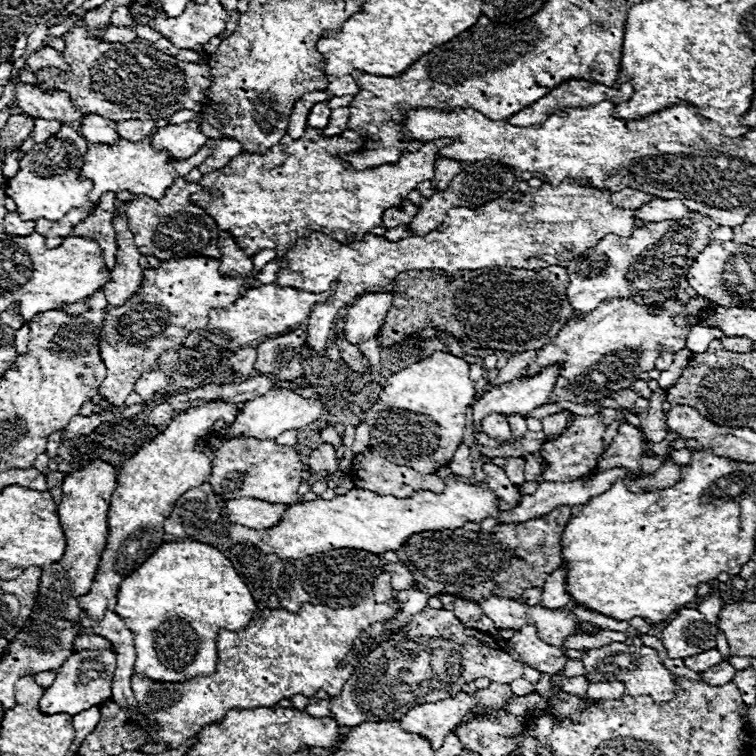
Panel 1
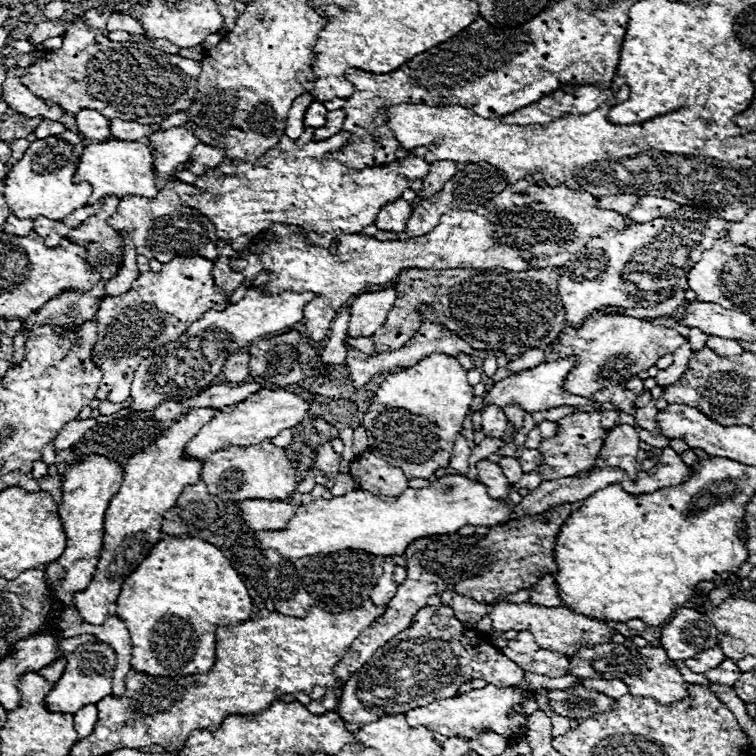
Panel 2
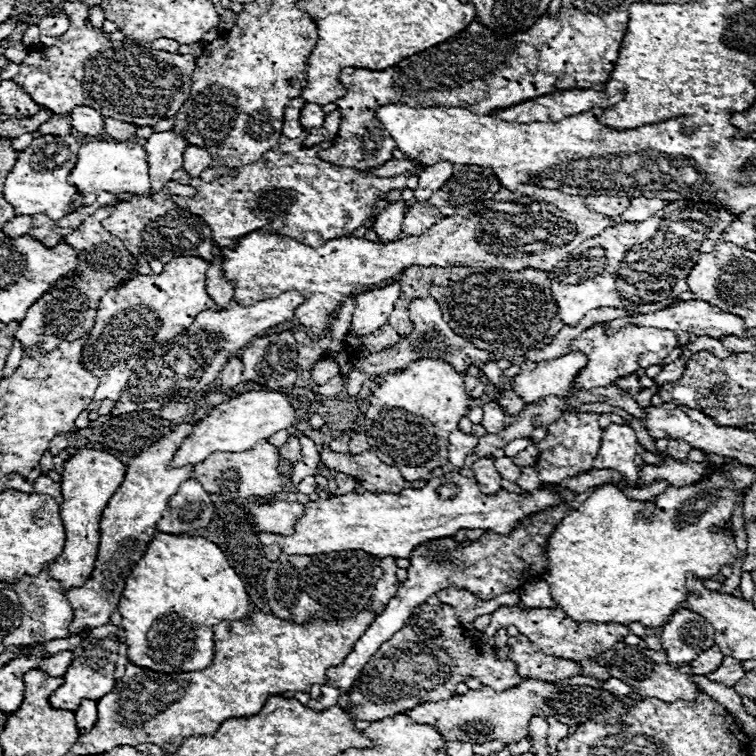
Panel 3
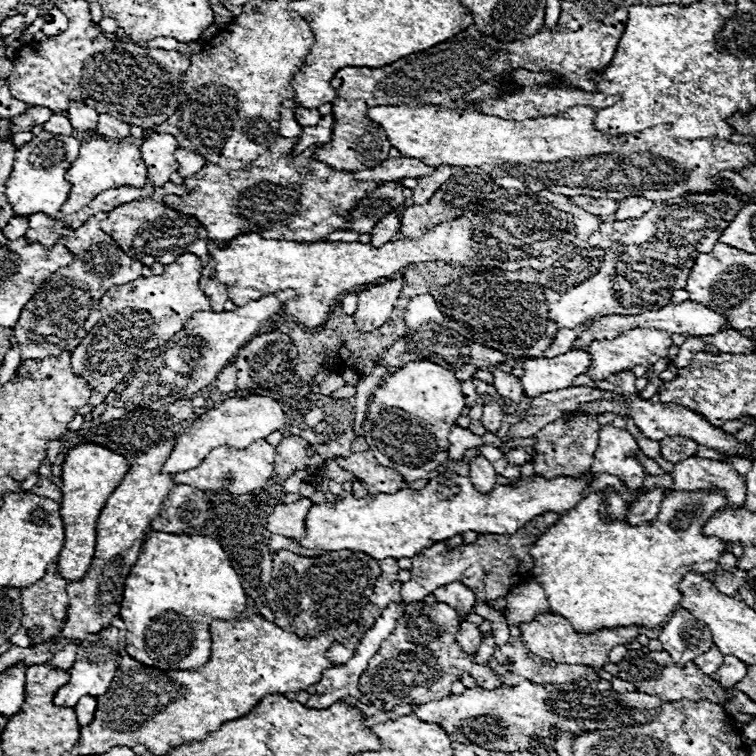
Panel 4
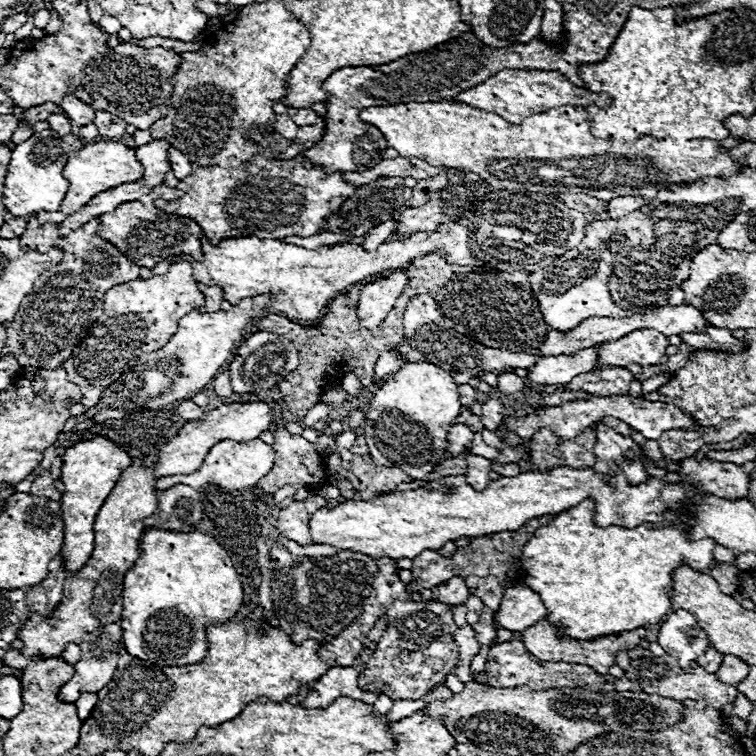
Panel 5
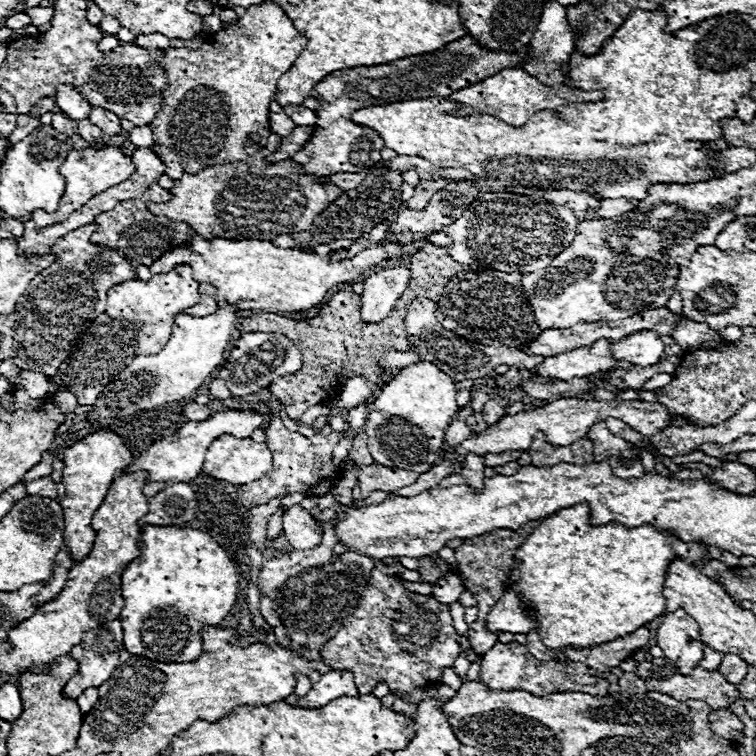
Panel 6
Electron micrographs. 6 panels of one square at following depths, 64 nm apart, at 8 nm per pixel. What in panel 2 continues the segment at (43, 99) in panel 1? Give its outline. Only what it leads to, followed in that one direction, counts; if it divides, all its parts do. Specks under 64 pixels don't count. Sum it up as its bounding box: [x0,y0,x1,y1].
[2,68,64,120]

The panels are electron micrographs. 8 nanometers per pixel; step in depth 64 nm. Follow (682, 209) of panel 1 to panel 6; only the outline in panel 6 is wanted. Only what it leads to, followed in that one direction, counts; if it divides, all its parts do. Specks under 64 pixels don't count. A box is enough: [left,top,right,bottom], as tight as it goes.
[598,198,638,218]

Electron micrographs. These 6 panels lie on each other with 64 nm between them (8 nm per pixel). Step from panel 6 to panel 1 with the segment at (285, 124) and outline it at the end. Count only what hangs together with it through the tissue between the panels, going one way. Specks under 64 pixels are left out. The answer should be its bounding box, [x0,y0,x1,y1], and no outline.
[288,92,330,140]

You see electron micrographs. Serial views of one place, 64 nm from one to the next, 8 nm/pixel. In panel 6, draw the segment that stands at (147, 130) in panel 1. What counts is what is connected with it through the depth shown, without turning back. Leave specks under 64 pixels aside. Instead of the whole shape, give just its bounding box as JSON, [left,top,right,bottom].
[88,106,122,136]

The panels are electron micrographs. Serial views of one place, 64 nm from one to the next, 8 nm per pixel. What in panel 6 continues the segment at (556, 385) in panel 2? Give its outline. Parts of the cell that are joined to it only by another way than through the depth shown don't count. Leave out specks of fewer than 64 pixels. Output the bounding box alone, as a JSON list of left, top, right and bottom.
[538,338,616,382]

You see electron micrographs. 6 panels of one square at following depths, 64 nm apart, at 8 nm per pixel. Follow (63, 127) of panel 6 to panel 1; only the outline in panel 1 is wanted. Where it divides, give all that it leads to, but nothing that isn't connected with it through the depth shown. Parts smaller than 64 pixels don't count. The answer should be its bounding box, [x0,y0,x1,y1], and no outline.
[32,118,62,142]

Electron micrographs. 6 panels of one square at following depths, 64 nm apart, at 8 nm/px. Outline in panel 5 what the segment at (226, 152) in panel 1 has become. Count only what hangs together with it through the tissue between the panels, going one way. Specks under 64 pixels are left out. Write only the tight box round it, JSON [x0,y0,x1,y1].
[170,148,194,178]

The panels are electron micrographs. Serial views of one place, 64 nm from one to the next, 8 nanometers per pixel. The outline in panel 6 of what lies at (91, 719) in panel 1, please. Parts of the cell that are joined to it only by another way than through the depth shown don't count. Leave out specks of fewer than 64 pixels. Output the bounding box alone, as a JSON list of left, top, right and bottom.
[76,688,98,714]

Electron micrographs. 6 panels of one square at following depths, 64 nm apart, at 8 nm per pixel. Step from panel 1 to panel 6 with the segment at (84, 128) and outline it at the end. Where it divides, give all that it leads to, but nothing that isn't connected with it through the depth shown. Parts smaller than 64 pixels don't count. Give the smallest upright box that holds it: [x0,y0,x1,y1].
[56,84,90,120]

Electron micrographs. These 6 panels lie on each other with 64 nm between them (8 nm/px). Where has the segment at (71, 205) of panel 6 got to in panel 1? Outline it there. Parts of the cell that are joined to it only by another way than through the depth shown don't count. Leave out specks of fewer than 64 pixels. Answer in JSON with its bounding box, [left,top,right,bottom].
[78,140,210,202]

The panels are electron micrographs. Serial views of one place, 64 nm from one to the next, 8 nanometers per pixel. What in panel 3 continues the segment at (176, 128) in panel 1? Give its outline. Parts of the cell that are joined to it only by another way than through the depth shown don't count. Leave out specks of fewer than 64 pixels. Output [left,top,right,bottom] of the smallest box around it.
[144,132,188,192]

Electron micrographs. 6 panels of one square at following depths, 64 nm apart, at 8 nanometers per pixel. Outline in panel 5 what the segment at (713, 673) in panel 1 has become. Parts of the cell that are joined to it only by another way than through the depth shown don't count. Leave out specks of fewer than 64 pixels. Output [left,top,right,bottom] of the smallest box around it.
[718,656,748,684]

